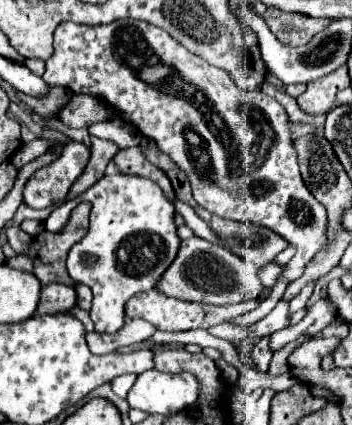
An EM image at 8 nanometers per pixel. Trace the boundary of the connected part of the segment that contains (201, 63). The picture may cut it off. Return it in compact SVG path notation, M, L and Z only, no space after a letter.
M122 18L104 26L62 22L54 32L54 54L46 60L46 72L42 78L50 86L64 86L76 94L100 98L108 106L122 112L128 122L132 122L144 136L152 138L158 148L168 154L172 162L188 176L194 200L202 208L228 220L266 226L296 248L294 258L284 266L282 276L272 286L270 296L256 310L232 320L234 324L250 326L264 318L282 298L286 286L300 278L304 266L328 244L326 208L302 182L284 108L264 92L240 90L226 70L216 68L204 58L186 50L158 26L134 18Z

